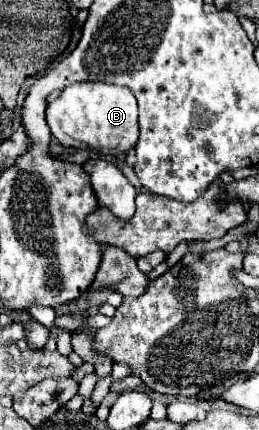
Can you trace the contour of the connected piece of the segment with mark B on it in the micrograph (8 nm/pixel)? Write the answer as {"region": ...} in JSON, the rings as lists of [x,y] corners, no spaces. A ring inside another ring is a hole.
{"region":[[[79,82],[67,86],[61,96],[47,106],[47,124],[55,140],[73,150],[93,150],[105,156],[127,154],[139,140],[137,100],[125,86],[103,82]]]}

